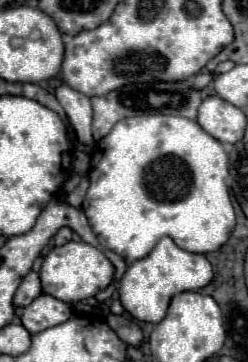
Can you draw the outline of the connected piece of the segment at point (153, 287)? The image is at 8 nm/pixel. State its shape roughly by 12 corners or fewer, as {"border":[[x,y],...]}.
{"border":[[162,238],[120,280],[122,306],[160,322],[212,280],[204,254]]}

